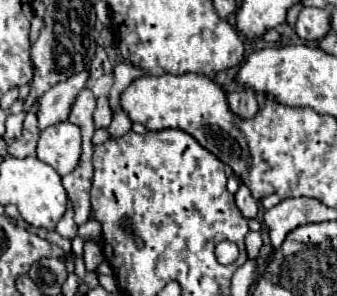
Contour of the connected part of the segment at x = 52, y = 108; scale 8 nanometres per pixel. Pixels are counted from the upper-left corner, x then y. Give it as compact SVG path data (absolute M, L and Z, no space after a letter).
M87 70L71 76L69 80L55 84L49 92L45 92L39 100L39 110L37 110L37 120L39 120L39 130L49 128L51 124L61 124L67 122L69 118L69 108L73 108L73 100L77 98L77 92L85 88L87 82Z

